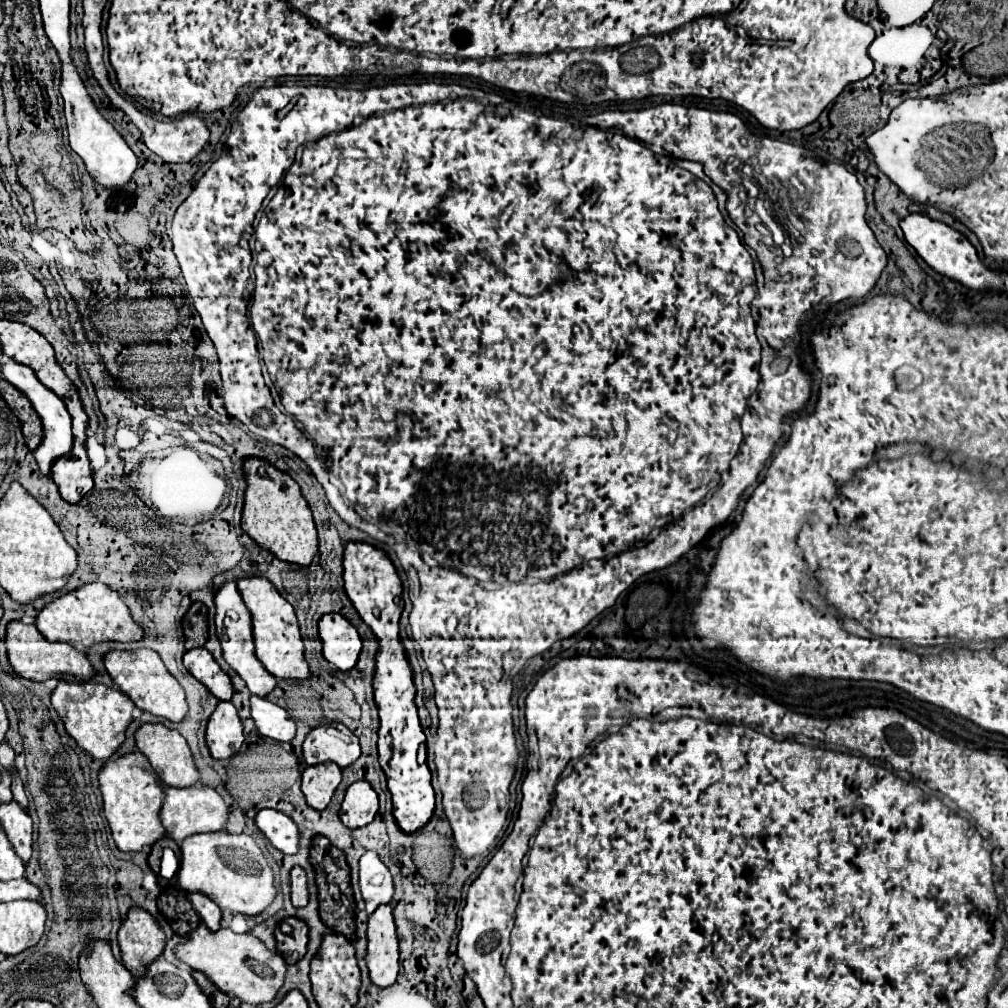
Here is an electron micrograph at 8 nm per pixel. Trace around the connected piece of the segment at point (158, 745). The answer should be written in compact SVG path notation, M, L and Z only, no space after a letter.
M143 723L135 733L135 745L149 759L153 771L159 775L163 785L191 787L199 781L199 773L195 769L195 763L193 763L185 737L181 737L177 731L165 727L163 723Z

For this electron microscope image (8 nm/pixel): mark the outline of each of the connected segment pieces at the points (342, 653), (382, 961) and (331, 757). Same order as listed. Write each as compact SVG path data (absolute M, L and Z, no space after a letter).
M325 613L319 619L319 637L323 641L323 657L339 671L349 671L357 663L361 637L357 629L339 613Z
M379 905L367 921L367 969L369 979L377 987L389 987L399 973L399 947L389 905Z
M343 723L315 727L303 741L303 759L307 765L333 761L341 767L347 767L359 755L359 739Z

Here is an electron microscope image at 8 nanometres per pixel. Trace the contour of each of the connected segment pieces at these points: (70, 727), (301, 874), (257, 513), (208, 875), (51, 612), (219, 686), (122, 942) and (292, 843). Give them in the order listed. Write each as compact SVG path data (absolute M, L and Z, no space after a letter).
M61 681L51 695L51 705L61 717L67 733L77 741L77 745L93 755L95 759L107 759L125 739L125 729L131 723L131 713L135 709L133 701L119 689L111 689L101 683L65 683Z
M293 867L289 873L291 881L291 903L293 907L305 907L307 905L307 879L305 871L301 867Z
M247 457L243 461L243 473L247 481L241 517L243 531L275 557L297 565L309 565L317 553L317 531L299 485L287 473L259 457Z
M227 831L197 833L183 839L181 845L177 845L171 837L165 835L151 847L151 853L147 859L155 875L159 875L159 857L165 847L173 851L179 851L181 847L179 871L175 875L177 885L189 893L201 891L209 895L223 911L259 915L273 901L277 893L273 883L273 871L267 865L261 847L249 835L231 835Z
M85 583L53 599L39 611L35 625L47 641L83 643L85 647L99 641L137 641L143 637L143 629L131 619L127 605L105 583Z
M191 649L183 655L183 665L187 671L199 679L219 701L229 701L233 695L233 685L229 675L215 663L207 649Z
M133 905L127 911L127 917L119 927L117 939L123 955L123 965L133 975L143 973L145 965L153 963L165 947L165 933L157 925L155 917L139 905Z
M261 809L255 815L255 825L265 835L265 839L281 853L289 853L289 855L297 853L299 831L297 825L287 815L275 809Z

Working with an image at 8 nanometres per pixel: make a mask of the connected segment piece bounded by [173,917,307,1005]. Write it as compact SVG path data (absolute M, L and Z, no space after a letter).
M287 917L285 923L293 929L293 933L287 935L281 929L275 929L277 953L269 951L251 933L237 935L231 929L219 929L219 931L211 933L205 925L199 925L197 929L193 929L193 933L189 937L185 937L185 941L175 945L173 953L175 953L177 961L189 965L195 971L205 973L205 977L209 981L213 981L213 985L217 989L223 989L223 993L227 993L229 997L237 997L251 1005L267 1003L281 989L285 971L287 971L287 963L291 965L291 963L299 961L299 957L303 957L307 951L307 925L297 917Z

